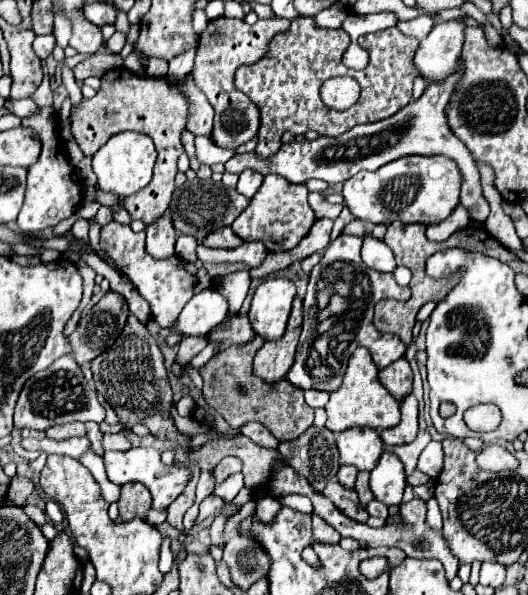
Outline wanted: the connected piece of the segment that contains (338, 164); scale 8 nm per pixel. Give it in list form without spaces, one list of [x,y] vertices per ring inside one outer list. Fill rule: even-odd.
[[[459,62],[459,68],[455,74],[451,74],[451,78],[447,78],[443,84],[429,84],[417,102],[407,104],[403,110],[399,110],[391,118],[385,118],[385,120],[379,120],[373,124],[359,124],[337,138],[319,136],[313,142],[309,142],[309,140],[295,142],[293,140],[289,144],[281,144],[279,152],[273,154],[271,158],[265,158],[265,160],[257,158],[255,152],[235,154],[225,164],[225,170],[233,172],[233,174],[241,174],[243,170],[251,168],[263,176],[279,174],[293,184],[305,184],[311,178],[321,178],[329,184],[335,184],[335,182],[345,182],[347,178],[355,176],[361,170],[377,170],[397,158],[403,158],[403,156],[443,154],[459,164],[459,172],[463,176],[461,204],[469,210],[469,216],[473,220],[487,220],[489,204],[487,204],[483,190],[481,190],[479,170],[477,170],[475,162],[471,160],[471,154],[467,152],[465,144],[447,128],[447,118],[445,118],[445,106],[447,106],[447,100],[455,88],[455,84],[459,82],[461,70],[463,70],[463,62]]]

